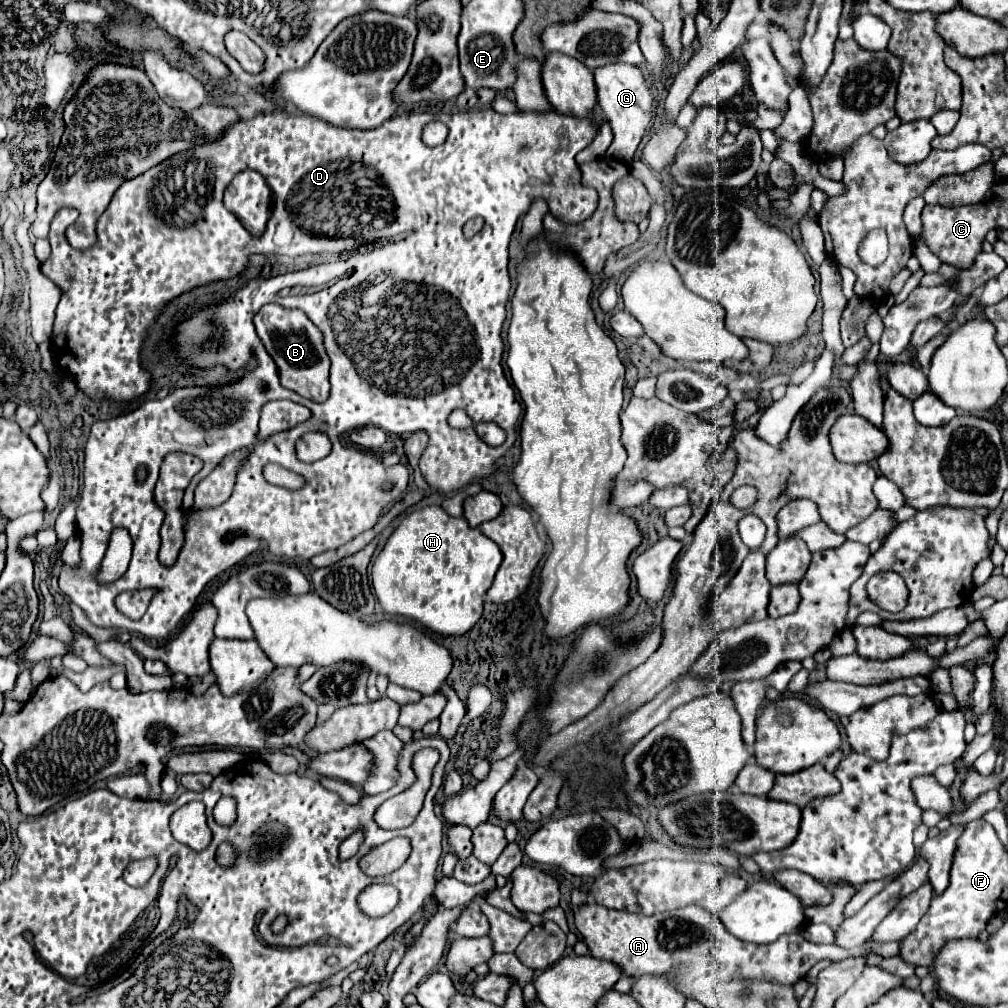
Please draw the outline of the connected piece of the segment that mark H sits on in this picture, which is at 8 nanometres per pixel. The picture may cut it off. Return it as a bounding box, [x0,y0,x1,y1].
[371,505,501,635]

